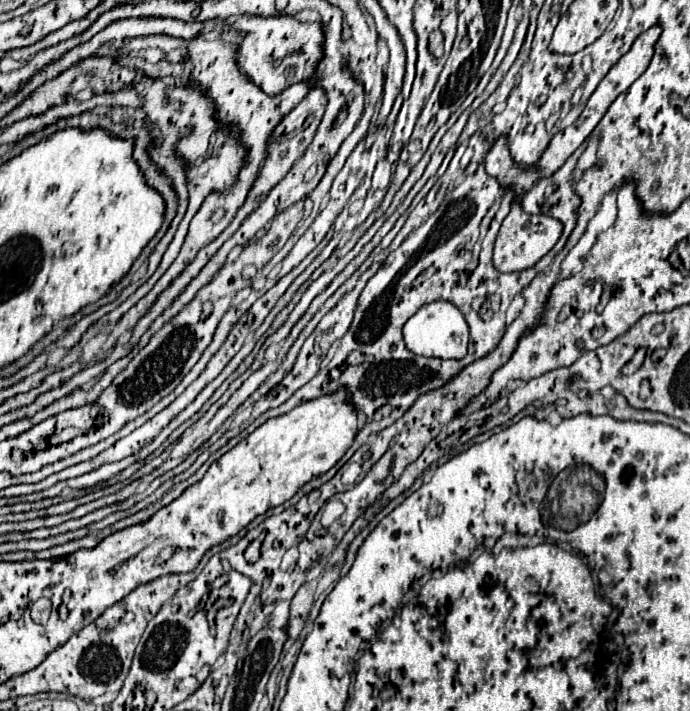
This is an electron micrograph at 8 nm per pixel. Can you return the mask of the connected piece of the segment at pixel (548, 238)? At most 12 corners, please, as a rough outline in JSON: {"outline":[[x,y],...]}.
{"outline":[[516,204],[498,232],[494,268],[532,268],[564,224]]}

